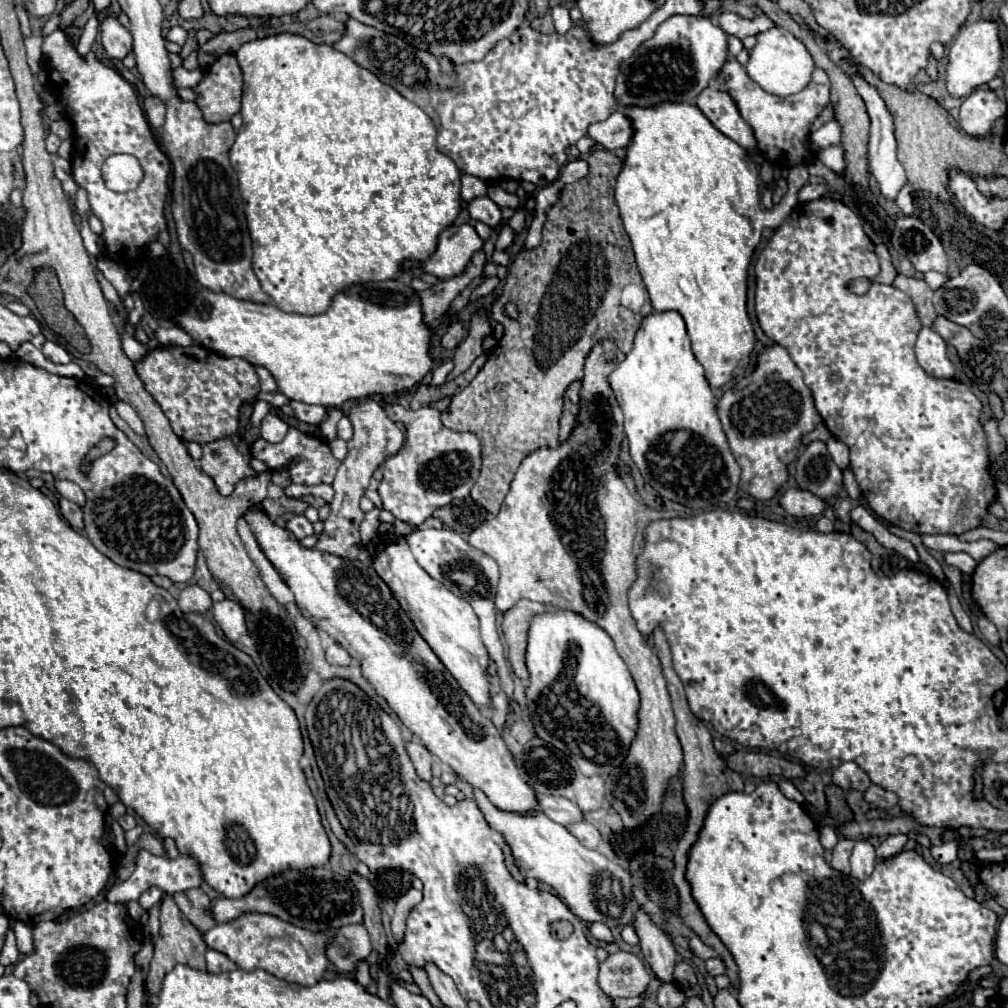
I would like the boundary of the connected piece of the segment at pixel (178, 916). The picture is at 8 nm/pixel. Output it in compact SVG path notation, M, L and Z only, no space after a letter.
M164 896L162 900L162 910L160 910L160 936L154 942L154 958L150 962L150 972L146 978L146 990L150 994L158 994L162 990L162 978L168 974L168 970L172 970L176 964L188 964L196 970L206 970L206 944L202 940L202 934L198 932L198 928L180 912L180 908L176 906L176 902L172 900L172 896Z

